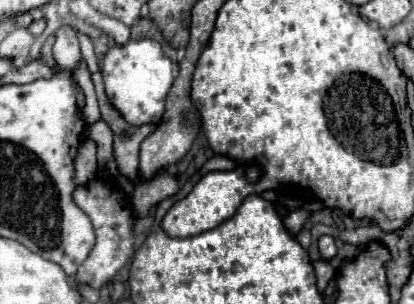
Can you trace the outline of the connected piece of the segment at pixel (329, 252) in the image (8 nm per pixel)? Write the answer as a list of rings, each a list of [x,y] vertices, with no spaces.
[[[323,235],[323,237],[319,239],[319,253],[321,253],[321,257],[323,257],[325,261],[329,261],[329,259],[333,259],[333,257],[337,255],[337,247],[335,247],[333,237]]]

